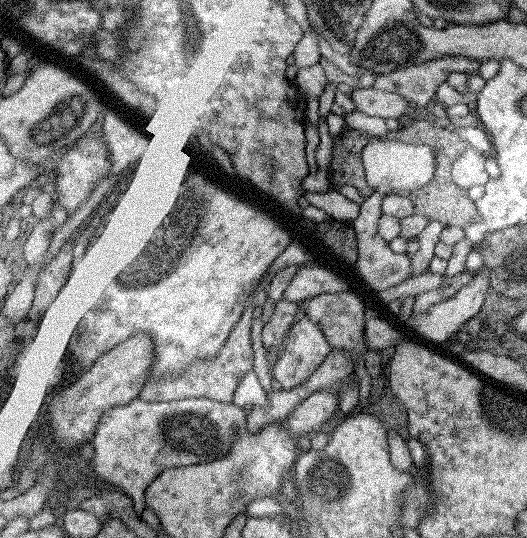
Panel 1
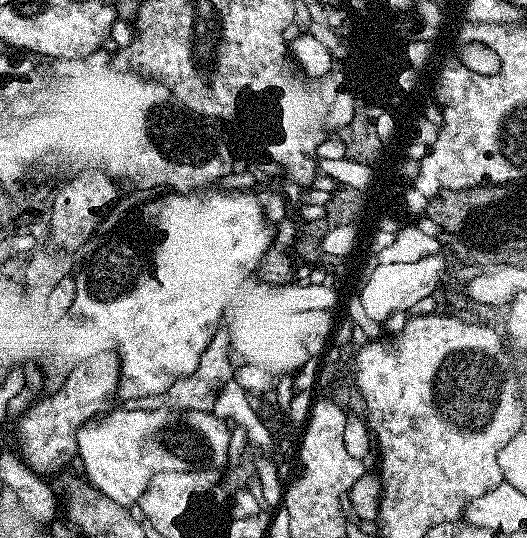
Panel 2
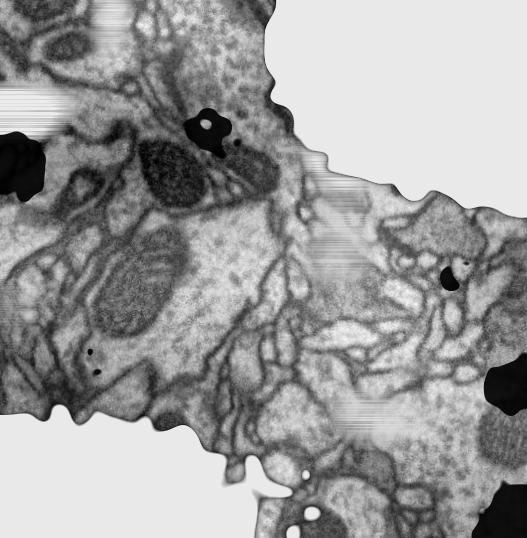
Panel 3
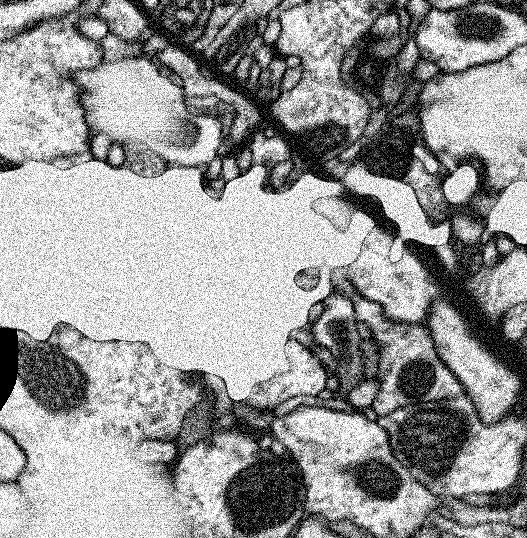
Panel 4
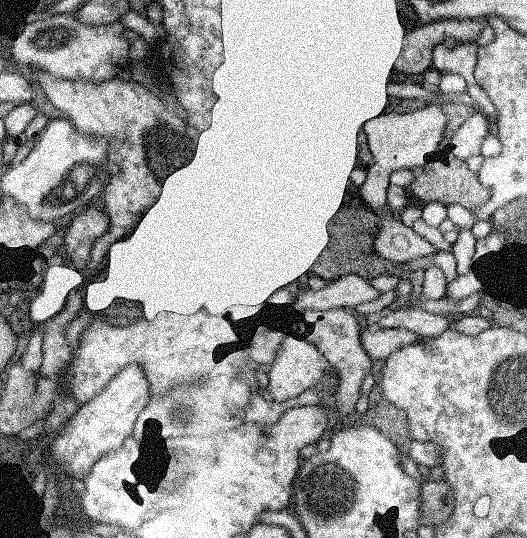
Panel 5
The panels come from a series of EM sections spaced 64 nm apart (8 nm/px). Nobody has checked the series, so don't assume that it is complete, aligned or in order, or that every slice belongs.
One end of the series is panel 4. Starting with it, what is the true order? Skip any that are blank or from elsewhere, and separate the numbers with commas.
4, 3, 5, 1, 2

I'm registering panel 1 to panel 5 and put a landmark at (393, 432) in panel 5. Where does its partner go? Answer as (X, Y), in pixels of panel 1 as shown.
(394, 427)

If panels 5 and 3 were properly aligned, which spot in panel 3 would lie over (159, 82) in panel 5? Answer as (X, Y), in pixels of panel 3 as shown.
(158, 97)

